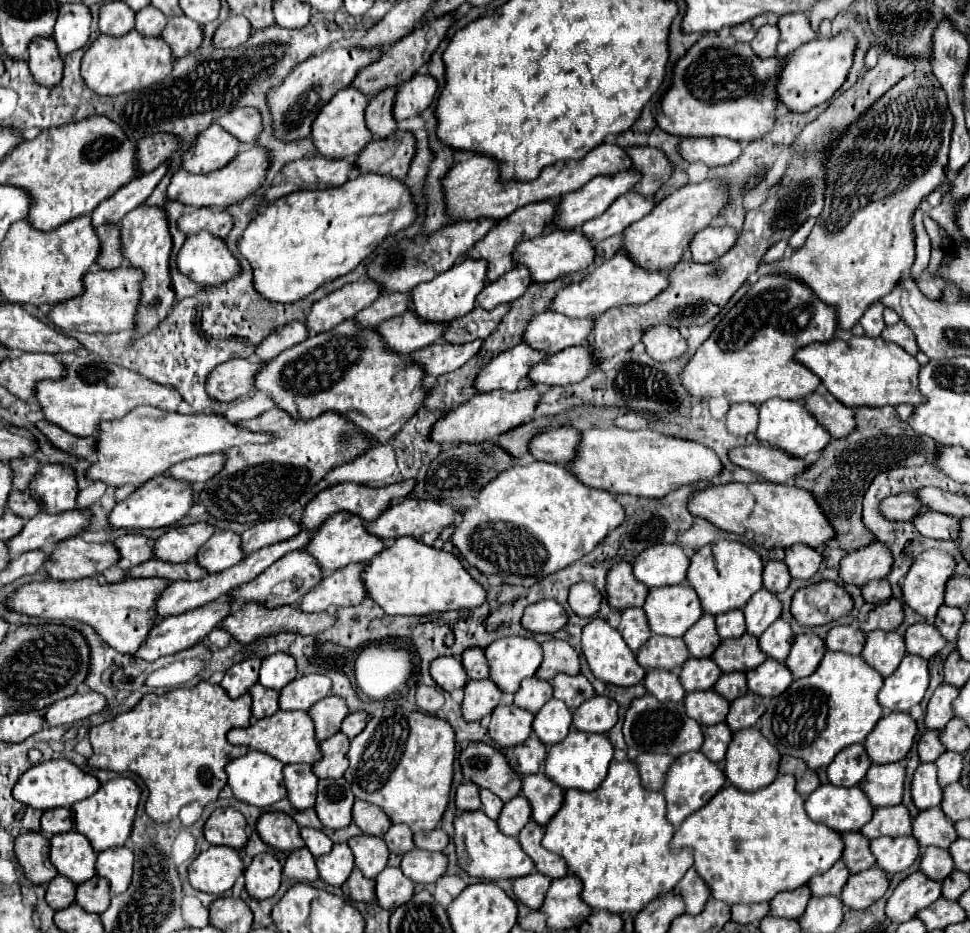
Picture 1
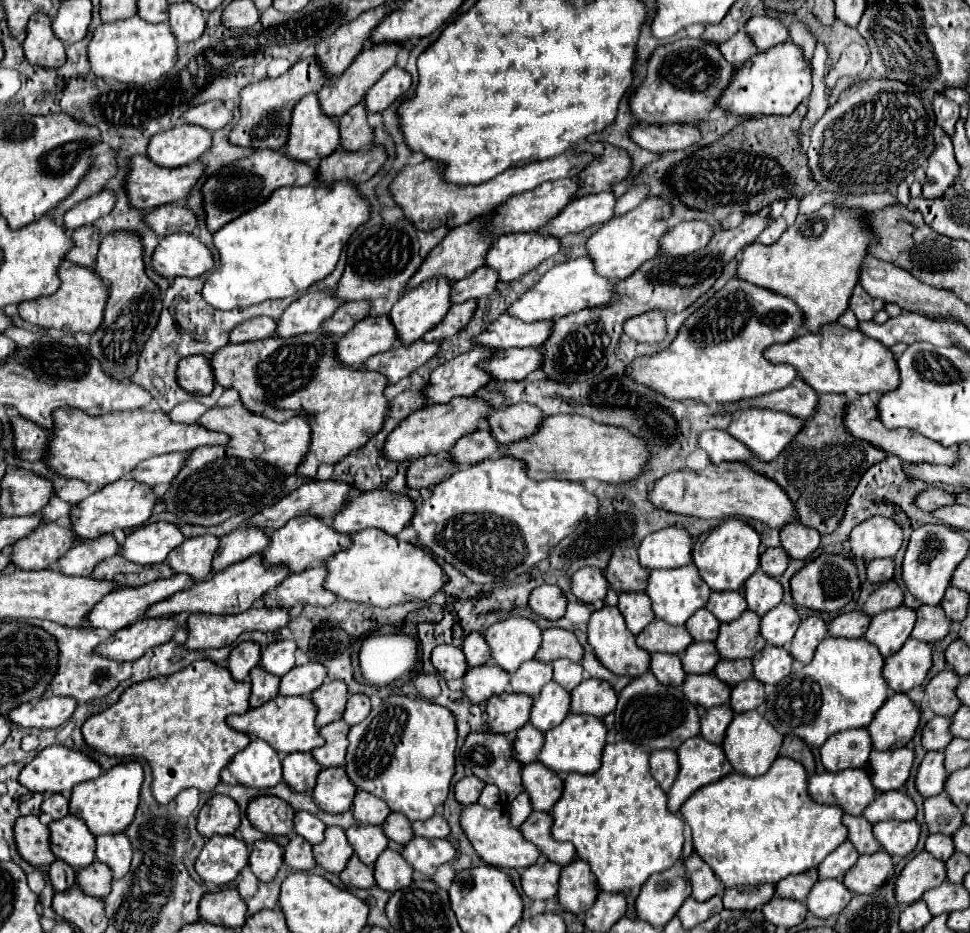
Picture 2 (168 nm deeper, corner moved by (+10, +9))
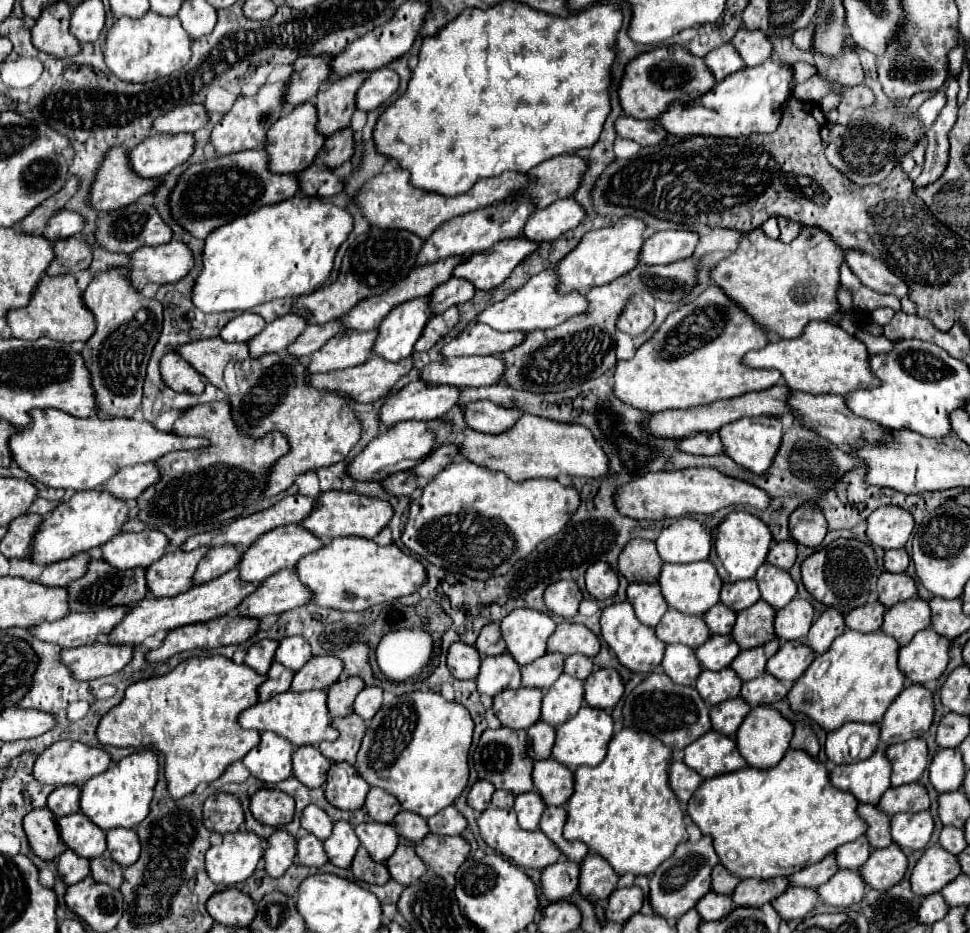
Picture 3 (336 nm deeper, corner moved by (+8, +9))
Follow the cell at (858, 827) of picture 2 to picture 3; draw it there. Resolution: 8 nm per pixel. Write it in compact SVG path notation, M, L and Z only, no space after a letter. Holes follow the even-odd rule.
M860 803L858 805L858 815L862 819L866 819L866 823L868 823L866 837L870 837L872 849L882 849L882 847L892 843L892 837L890 837L890 817L884 811L880 811L876 805Z

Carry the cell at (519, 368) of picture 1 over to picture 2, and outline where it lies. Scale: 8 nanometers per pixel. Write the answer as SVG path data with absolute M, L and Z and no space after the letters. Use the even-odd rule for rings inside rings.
M478 345L472 351L454 357L452 361L436 367L426 383L428 403L448 403L456 395L474 395L480 387L492 381L492 375L480 369L480 361L488 361L496 349Z

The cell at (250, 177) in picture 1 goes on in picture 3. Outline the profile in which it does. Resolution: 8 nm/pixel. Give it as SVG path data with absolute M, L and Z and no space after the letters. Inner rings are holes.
M112 147L94 175L88 205L96 211L118 209L138 201L138 197L150 193L158 183L160 181L142 181L134 177L134 173L130 173L130 165L126 165L126 151Z

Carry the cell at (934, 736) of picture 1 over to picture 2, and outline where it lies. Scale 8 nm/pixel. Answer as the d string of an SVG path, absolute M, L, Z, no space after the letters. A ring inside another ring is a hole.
M934 717L928 721L922 729L922 747L924 751L942 751L952 741L952 735L948 733L948 719L946 717Z

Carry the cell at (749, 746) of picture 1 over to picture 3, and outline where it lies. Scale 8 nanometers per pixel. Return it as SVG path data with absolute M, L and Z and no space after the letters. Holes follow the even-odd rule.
M760 705L760 707L754 707L744 723L740 725L738 733L736 733L736 741L738 741L738 749L742 753L742 757L746 759L746 763L750 767L756 767L756 769L770 769L774 765L778 765L778 761L784 757L784 753L788 751L790 747L790 739L794 735L794 725L782 717L782 713L778 709L772 709L772 707L766 707L766 705Z

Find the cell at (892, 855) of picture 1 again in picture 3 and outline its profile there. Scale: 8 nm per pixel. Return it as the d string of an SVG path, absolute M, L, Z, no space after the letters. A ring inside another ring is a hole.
M930 811L920 813L896 813L892 815L892 839L904 851L924 849L934 831L934 819Z

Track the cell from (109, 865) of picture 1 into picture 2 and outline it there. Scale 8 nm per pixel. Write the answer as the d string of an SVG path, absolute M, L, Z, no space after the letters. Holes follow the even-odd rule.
M126 833L98 835L96 837L96 859L112 869L114 879L124 877L132 861L132 847L130 847Z

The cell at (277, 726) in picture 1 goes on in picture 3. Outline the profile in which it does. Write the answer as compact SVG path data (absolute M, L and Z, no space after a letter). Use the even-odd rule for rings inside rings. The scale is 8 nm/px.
M286 691L278 697L272 697L266 703L256 703L242 711L240 715L240 726L243 729L254 729L256 731L274 731L280 737L288 739L294 747L302 745L316 745L324 739L328 739L330 729L330 715L326 707L326 691ZM278 725L284 725L284 731L278 731Z

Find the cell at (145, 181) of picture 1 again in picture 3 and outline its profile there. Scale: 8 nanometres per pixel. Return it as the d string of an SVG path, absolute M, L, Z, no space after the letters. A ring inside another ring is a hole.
M58 211L48 219L48 225L42 231L42 235L50 241L58 241L58 239L68 239L72 235L78 235L82 229L84 229L84 219L78 213Z

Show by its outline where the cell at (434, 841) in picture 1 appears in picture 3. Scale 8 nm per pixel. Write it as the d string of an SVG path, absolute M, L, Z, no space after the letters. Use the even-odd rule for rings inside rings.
M450 805L438 811L434 817L430 817L428 825L436 835L460 835L466 829L468 821L464 819L464 815L460 815L460 811L454 805Z

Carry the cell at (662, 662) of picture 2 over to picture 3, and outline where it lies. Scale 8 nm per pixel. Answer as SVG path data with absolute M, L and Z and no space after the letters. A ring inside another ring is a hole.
M668 645L662 659L662 669L678 685L694 685L702 673L702 665L698 663L694 649L686 645Z

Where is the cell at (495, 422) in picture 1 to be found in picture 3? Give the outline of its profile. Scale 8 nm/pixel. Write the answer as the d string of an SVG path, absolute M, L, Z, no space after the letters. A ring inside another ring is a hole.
M438 419L438 421L404 421L394 427L390 427L386 433L378 435L372 439L362 453L358 453L350 465L348 465L348 475L354 481L382 481L388 475L394 475L398 471L408 471L412 469L420 459L424 459L434 447L446 443L450 437L450 427Z

